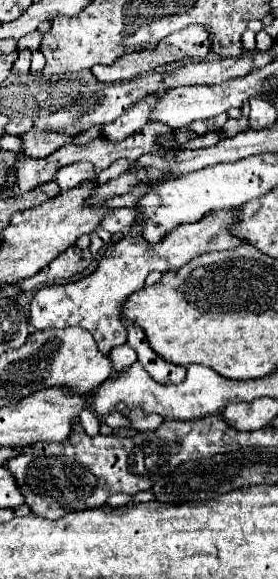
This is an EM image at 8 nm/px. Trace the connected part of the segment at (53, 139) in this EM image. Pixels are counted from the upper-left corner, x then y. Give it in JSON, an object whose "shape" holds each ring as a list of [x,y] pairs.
{"shape":[[[31,129],[29,133],[21,135],[23,139],[23,149],[25,155],[39,159],[39,157],[49,157],[49,153],[55,153],[59,147],[69,145],[73,141],[73,137],[65,137],[61,133],[45,133],[45,131],[37,131]]]}

